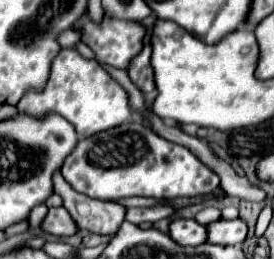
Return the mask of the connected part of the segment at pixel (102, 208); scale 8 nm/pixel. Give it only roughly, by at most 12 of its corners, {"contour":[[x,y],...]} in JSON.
{"contour":[[53,175],[55,193],[75,223],[115,235],[127,209],[77,193]]}

